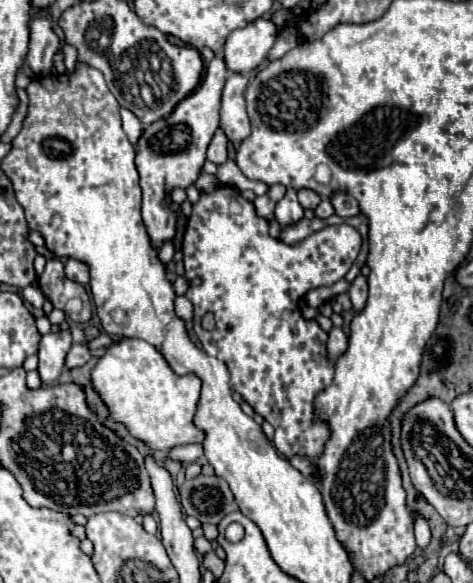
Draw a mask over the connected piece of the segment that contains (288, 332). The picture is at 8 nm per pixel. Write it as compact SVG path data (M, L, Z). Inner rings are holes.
M216 185L214 191L202 191L198 203L192 205L192 215L188 217L186 231L184 231L182 253L184 253L186 279L188 279L188 281L192 281L192 279L196 279L196 277L202 279L202 285L198 285L198 287L196 287L196 285L190 285L190 289L186 291L188 301L194 305L194 333L196 333L196 337L200 339L202 349L204 349L208 355L212 355L212 357L216 357L216 359L220 359L220 361L226 363L226 367L228 367L228 371L230 371L230 387L232 387L232 391L234 391L234 393L240 393L242 399L248 401L248 403L252 405L252 409L254 409L258 415L262 415L262 417L276 429L274 447L276 447L278 451L288 451L288 453L282 453L282 455L286 455L288 459L294 457L294 455L318 457L318 455L322 453L322 447L324 447L328 435L330 435L326 423L314 423L314 421L312 421L312 419L314 419L314 417L312 417L312 411L314 411L314 397L318 395L318 391L322 391L324 387L328 387L328 385L332 383L332 377L334 377L334 363L330 361L330 357L328 357L328 353L326 353L326 339L328 339L328 335L326 335L326 331L322 331L322 329L318 327L316 321L304 321L304 319L302 319L302 313L300 313L300 299L302 299L310 289L314 289L314 287L326 287L326 285L332 285L332 283L336 283L338 279L342 279L342 277L350 271L354 259L358 257L360 243L362 243L362 239L360 239L358 231L354 231L354 227L350 227L350 225L334 225L334 227L326 227L326 229L322 229L322 231L318 231L318 233L312 233L308 239L304 239L304 241L298 243L298 245L286 245L286 243L282 243L280 239L270 237L270 233L268 233L268 221L266 221L264 217L258 217L258 215L256 215L256 207L254 207L248 199L244 199L244 197L240 195L240 191L238 191L236 187L232 187L232 185ZM206 311L212 311L214 317L216 317L216 327L214 327L214 331L204 331L204 329L200 327L200 319L202 319L202 315L204 315Z

